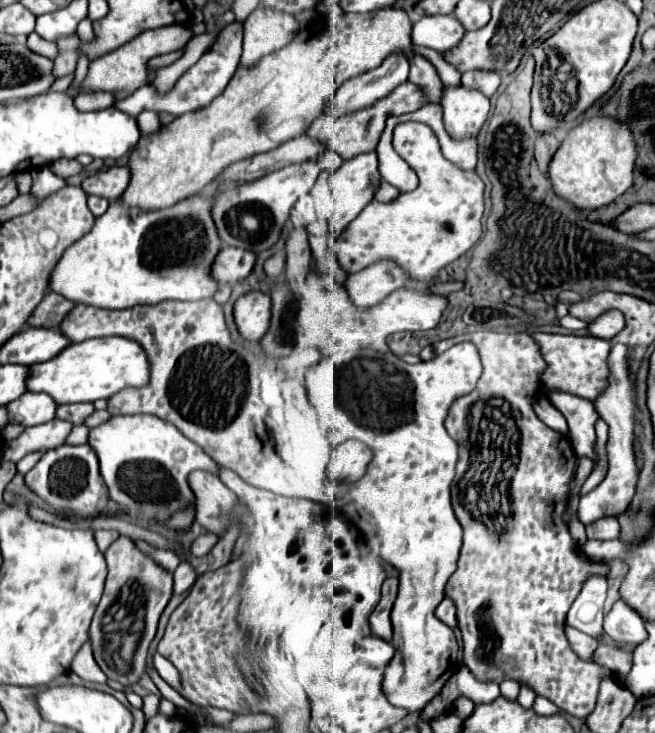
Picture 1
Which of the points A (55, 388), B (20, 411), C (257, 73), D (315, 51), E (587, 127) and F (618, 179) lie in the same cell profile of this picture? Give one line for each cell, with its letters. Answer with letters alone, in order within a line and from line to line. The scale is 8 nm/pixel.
A
B
C D
E F

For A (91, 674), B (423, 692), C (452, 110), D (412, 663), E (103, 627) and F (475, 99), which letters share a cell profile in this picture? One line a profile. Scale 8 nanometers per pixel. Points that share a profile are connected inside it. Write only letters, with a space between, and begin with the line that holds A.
A
B D
C F
E

